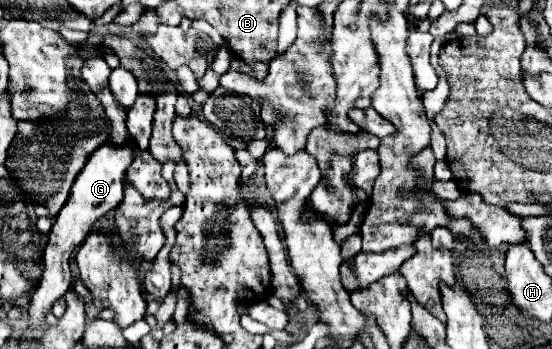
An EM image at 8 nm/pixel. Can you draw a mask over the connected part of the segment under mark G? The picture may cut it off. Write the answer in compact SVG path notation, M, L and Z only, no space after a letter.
M104 143L102 147L98 147L90 155L88 163L84 165L80 175L76 177L76 181L72 185L70 199L66 201L66 205L62 207L62 211L54 219L52 231L48 235L48 245L44 249L44 273L42 273L42 279L34 291L34 297L32 297L32 307L28 313L30 329L26 333L34 333L36 329L40 329L46 313L52 309L52 303L56 299L60 299L72 287L72 273L70 273L68 259L70 259L72 251L84 241L84 237L94 227L94 223L122 201L122 197L124 197L124 173L128 169L130 161L132 161L132 145L114 147L110 143Z

